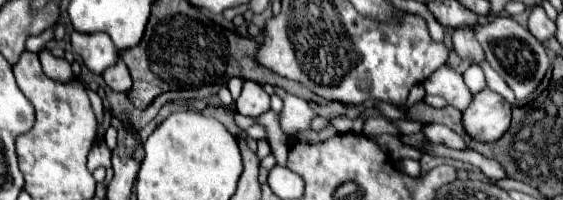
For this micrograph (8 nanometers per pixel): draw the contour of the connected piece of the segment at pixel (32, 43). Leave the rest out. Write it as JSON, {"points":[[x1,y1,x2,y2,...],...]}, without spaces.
{"points":[[48,28,46,32,42,32,40,36,30,36,30,38,26,40,26,50,40,54,42,48,44,48,44,44,50,42,52,38,54,38,54,30,52,30,52,28]]}

